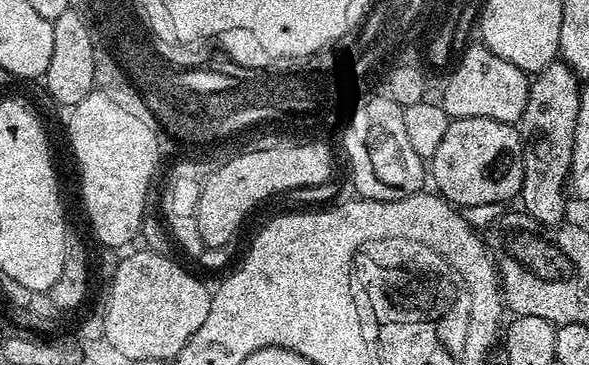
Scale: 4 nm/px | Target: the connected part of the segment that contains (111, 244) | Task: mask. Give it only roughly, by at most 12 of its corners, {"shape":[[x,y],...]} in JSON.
{"shape":[[94,90],[71,109],[100,244],[141,232],[157,129]]}

